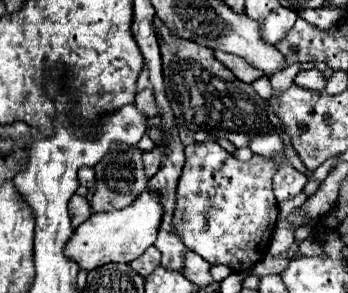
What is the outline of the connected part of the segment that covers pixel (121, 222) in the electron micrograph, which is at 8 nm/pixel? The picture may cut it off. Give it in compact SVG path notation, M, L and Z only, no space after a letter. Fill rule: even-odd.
M144 188L130 206L122 210L92 214L82 226L76 228L74 238L68 242L68 254L84 270L92 270L108 262L130 264L136 256L144 254L146 248L150 248L156 242L156 234L160 230L160 222L164 214L164 206L160 204L160 198L162 196L158 192Z

